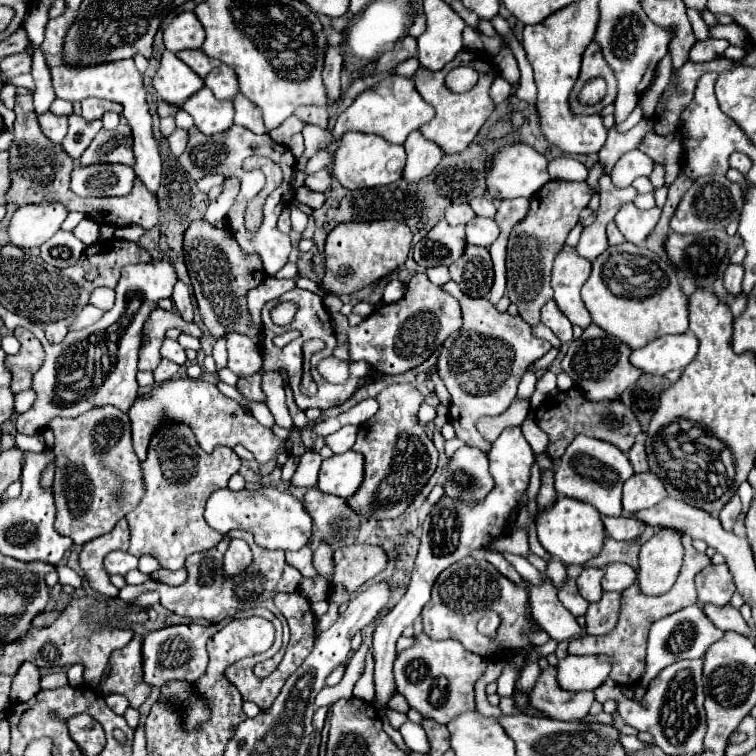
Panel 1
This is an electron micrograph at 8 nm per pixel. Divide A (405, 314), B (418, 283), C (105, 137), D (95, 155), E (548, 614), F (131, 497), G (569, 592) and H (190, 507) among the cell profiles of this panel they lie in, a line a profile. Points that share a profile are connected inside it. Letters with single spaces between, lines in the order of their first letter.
A B
C D
E
F
G
H

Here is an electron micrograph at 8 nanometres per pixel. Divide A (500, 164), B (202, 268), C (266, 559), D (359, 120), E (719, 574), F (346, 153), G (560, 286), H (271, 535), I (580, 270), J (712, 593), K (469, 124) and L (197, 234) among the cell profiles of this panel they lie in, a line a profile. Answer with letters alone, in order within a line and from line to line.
A
B L
C
D
E J
F
G I
H
K

